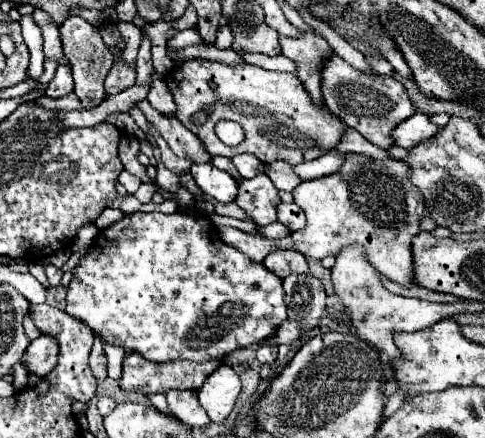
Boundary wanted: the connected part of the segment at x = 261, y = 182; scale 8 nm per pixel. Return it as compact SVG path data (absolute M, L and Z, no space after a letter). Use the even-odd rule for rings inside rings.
M258 174L250 180L242 180L238 188L236 204L256 220L258 226L276 222L276 204L280 204L278 190L266 174Z

